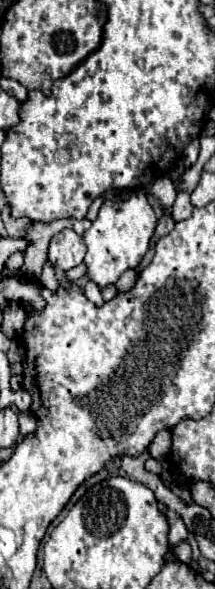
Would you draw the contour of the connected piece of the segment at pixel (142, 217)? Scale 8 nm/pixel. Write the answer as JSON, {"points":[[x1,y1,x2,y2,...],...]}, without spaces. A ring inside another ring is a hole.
{"points":[[142,191,132,193,124,201,104,201,96,221,84,233,84,241,88,247,88,253,84,257,84,263,88,267,86,275,94,283,98,283,100,289,104,289,108,283,116,283,126,269,136,267,140,259,146,255,156,225,158,225,156,213]]}

